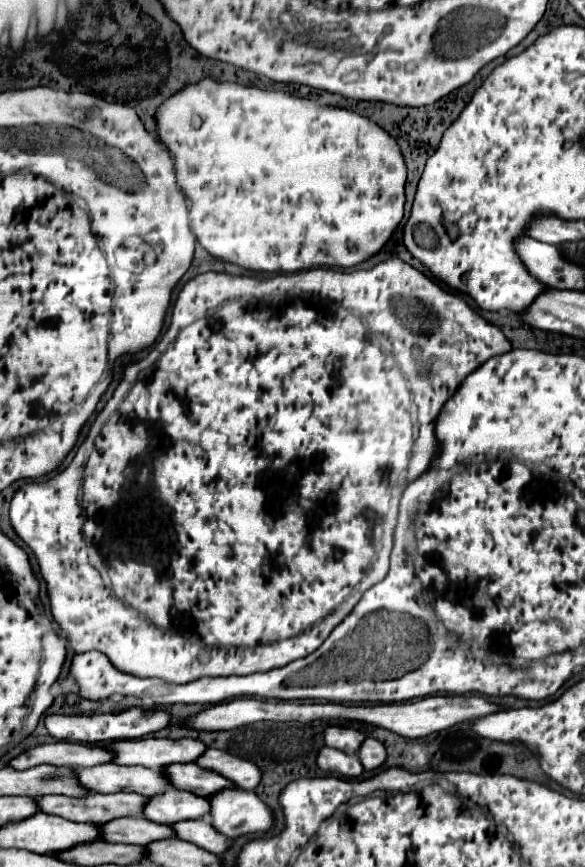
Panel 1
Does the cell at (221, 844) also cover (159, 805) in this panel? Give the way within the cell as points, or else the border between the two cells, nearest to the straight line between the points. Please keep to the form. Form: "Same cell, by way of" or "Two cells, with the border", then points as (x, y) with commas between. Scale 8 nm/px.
Two cells, with the border (172, 825), (177, 824), (178, 822), (183, 822), (184, 820), (199, 820), (204, 819), (205, 817), (209, 817)

